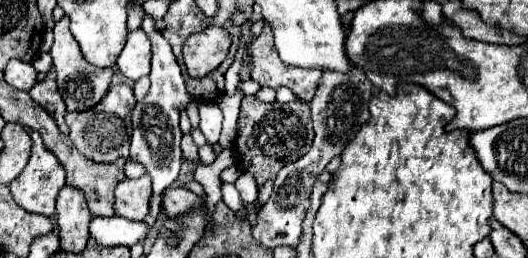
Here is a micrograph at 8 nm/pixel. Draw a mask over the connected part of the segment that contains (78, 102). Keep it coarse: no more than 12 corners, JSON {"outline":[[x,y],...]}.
{"outline":[[67,16],[51,48],[67,112],[99,104],[113,70],[87,64]]}

